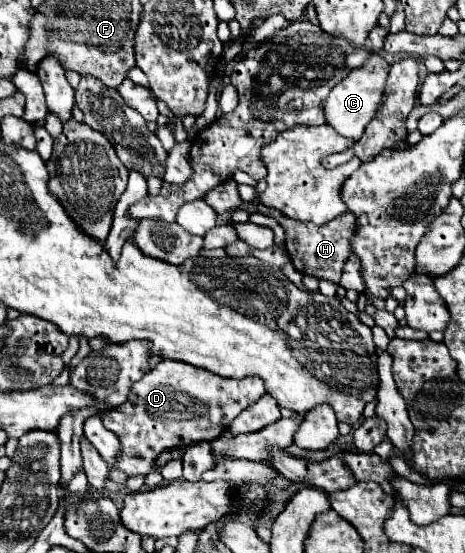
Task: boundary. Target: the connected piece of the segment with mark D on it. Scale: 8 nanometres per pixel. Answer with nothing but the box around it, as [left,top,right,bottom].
[101,360,265,476]

